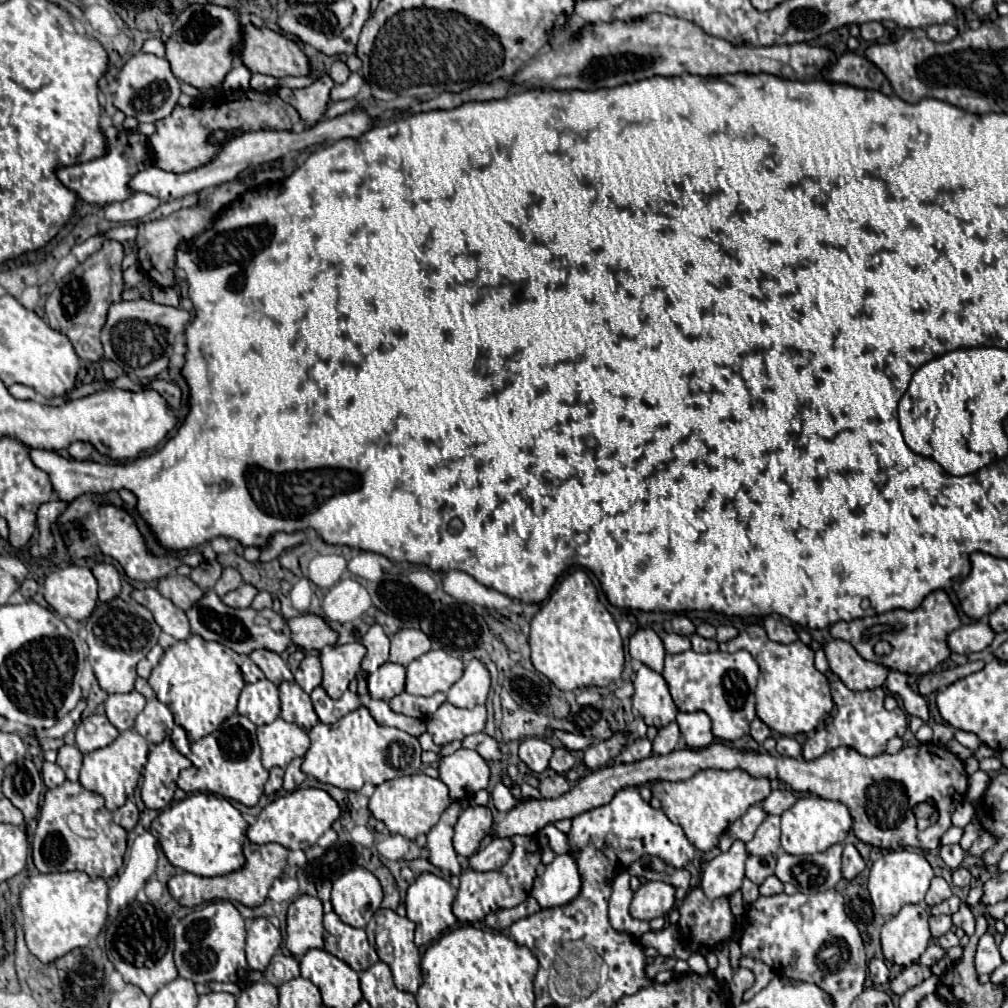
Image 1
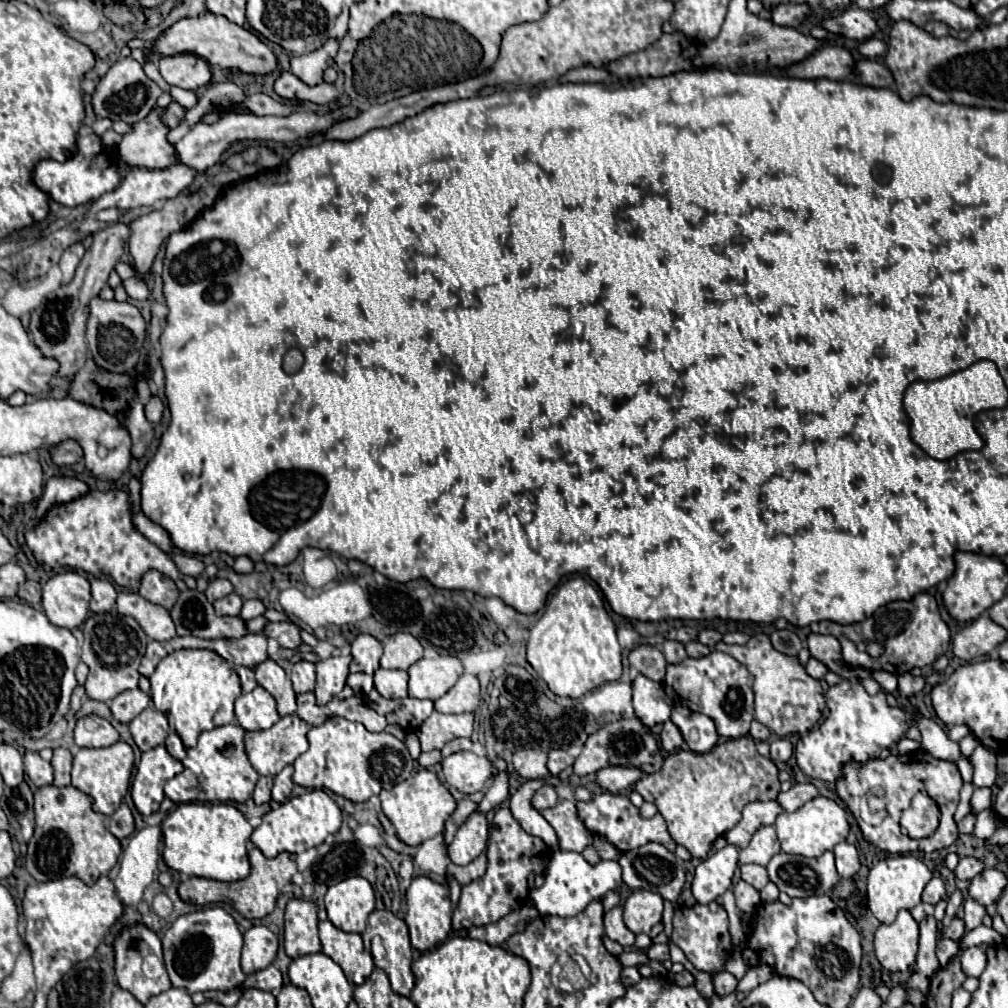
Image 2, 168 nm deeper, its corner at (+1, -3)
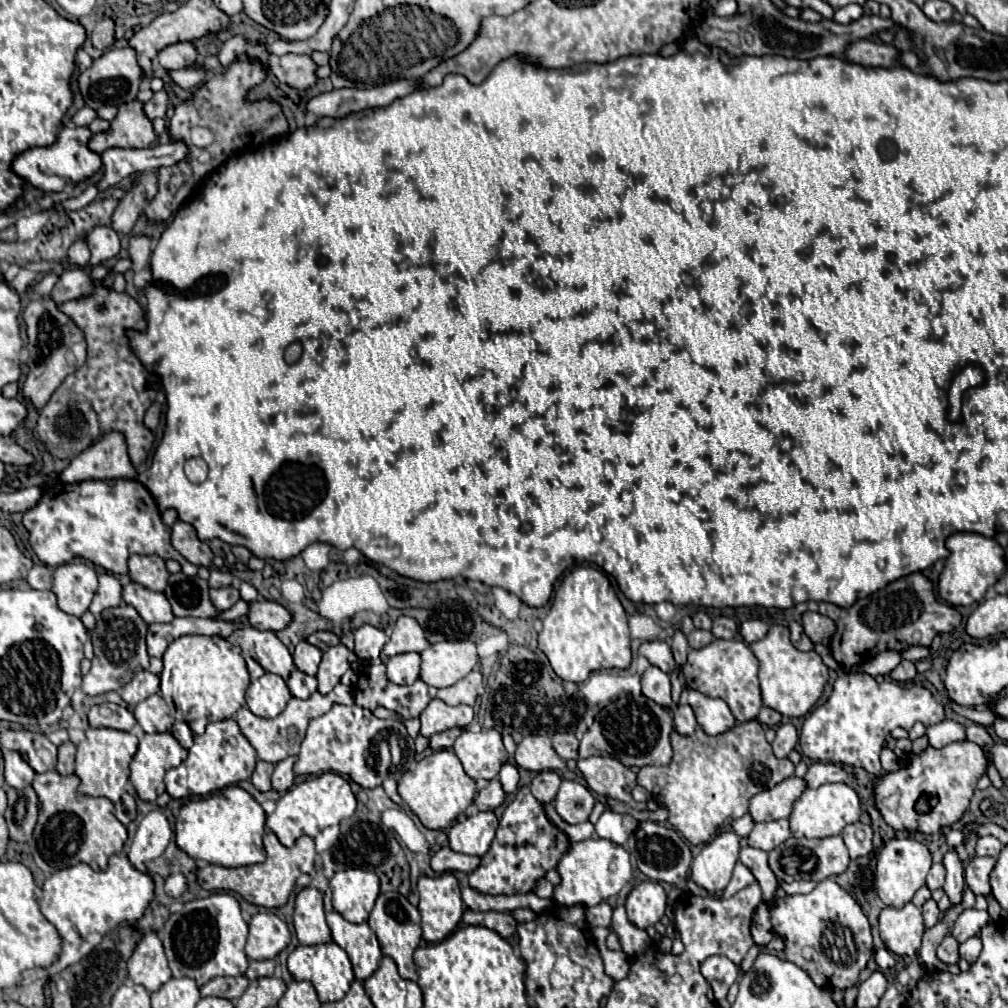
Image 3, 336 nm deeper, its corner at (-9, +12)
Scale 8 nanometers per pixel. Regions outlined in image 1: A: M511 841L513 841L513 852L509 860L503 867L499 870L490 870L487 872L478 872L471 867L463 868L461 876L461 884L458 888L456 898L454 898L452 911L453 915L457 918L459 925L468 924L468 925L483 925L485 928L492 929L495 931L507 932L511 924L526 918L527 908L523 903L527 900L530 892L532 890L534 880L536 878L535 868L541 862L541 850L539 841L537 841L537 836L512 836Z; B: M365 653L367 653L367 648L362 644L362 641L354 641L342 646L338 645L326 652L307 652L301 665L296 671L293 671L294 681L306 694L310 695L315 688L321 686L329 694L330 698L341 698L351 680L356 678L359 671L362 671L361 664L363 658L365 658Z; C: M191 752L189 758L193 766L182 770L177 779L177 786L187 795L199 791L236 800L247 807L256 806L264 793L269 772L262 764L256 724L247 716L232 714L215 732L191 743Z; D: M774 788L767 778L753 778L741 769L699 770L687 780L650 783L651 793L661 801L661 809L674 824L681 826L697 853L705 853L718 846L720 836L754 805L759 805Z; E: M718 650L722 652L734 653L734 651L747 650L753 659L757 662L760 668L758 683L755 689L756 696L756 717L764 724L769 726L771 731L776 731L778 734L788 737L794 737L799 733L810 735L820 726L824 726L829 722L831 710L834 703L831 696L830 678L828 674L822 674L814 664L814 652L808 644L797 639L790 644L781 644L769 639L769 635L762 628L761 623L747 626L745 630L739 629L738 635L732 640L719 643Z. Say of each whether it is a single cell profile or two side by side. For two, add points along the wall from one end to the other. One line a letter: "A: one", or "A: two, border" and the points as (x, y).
A: two, border (522, 903), (491, 912), (484, 918), (484, 923)
B: two, border (318, 653), (322, 667), (321, 685)
C: one
D: one
E: one

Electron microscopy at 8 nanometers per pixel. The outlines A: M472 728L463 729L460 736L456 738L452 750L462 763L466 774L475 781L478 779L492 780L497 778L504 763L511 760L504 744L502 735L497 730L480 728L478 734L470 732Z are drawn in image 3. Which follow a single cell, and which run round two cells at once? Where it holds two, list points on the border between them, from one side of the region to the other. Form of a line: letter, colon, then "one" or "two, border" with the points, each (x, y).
A: one

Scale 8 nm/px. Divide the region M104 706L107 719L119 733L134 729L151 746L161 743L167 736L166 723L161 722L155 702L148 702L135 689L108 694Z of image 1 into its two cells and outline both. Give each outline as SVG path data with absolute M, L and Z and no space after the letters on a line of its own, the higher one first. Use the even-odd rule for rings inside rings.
M133 689L127 693L108 694L104 710L109 722L121 733L134 729L136 716L145 709L146 703L146 698Z
M155 702L146 703L145 709L136 716L134 730L139 732L149 745L161 743L167 736L166 723L161 722Z

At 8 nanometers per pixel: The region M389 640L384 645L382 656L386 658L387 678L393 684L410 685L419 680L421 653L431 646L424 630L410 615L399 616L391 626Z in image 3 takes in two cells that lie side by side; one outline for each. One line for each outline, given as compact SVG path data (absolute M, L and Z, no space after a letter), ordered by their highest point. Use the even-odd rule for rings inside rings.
M410 615L399 616L391 629L394 629L394 632L389 632L389 640L384 645L382 653L384 658L407 652L421 653L428 646L431 646L420 624Z
M417 652L396 654L385 660L387 678L393 684L410 685L419 680L421 657Z

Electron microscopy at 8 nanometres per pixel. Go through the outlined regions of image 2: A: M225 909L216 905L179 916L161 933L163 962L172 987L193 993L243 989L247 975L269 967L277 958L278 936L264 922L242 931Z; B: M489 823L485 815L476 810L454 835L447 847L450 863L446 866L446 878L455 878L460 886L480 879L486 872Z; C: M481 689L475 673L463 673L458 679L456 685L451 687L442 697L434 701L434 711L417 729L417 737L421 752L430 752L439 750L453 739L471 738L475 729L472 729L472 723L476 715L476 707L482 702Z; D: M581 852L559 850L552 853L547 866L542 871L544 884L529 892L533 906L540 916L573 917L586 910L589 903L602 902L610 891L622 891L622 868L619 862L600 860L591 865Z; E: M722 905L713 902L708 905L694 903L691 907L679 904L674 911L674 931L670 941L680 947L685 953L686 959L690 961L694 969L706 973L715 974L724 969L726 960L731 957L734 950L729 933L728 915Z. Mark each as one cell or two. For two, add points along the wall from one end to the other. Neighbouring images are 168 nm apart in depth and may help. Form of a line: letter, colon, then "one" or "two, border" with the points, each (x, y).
A: two, border (243, 931), (240, 968), (246, 975)
B: two, border (484, 852), (481, 852), (471, 862), (466, 864), (460, 865), (450, 862)
C: two, border (434, 710), (444, 713), (475, 713)
D: one
E: one

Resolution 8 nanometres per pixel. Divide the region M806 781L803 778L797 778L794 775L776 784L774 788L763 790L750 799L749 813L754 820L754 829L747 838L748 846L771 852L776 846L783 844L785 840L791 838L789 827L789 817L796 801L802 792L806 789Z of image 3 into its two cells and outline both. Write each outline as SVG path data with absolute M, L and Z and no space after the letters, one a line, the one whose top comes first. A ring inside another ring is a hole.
M794 775L776 784L774 788L763 790L750 799L749 813L755 823L780 818L789 819L796 801L806 789L806 781Z
M780 818L755 823L754 829L747 838L747 844L752 848L771 852L772 849L783 844L788 838L791 838L789 819Z

